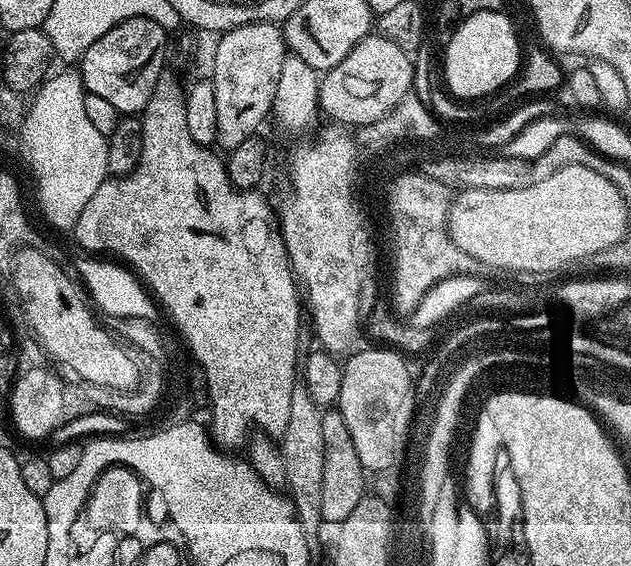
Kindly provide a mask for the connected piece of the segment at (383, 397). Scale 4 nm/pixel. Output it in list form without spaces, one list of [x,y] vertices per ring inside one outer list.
[[[358,348],[348,358],[350,361],[344,362],[341,371],[343,383],[339,387],[336,404],[347,422],[347,431],[351,431],[351,440],[355,443],[359,463],[363,463],[366,471],[377,470],[392,461],[399,433],[408,431],[415,417],[415,383],[407,373],[406,358],[395,349],[372,348]]]

